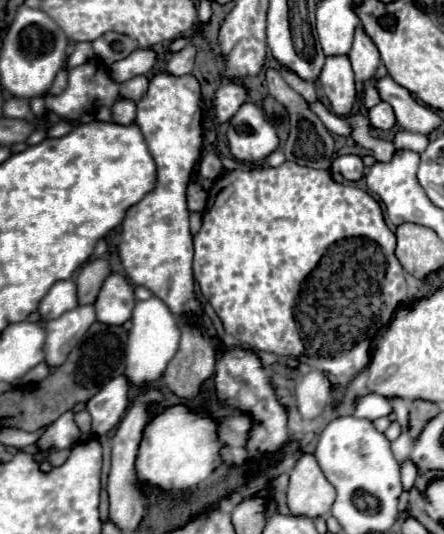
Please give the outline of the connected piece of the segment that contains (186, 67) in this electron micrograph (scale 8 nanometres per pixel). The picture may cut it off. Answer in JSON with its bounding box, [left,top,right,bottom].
[165,44,197,76]

